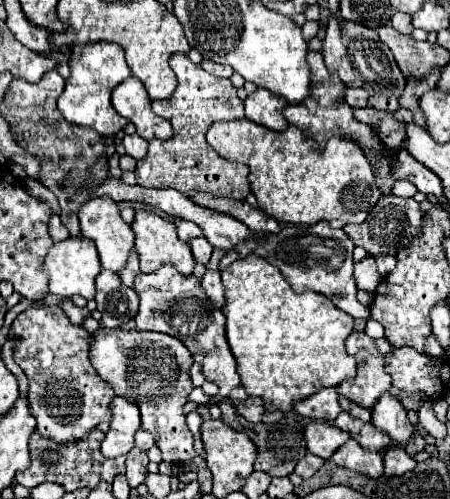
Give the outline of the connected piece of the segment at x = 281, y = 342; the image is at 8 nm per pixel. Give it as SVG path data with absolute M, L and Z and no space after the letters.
M255 254L235 260L227 268L223 268L221 278L225 286L223 314L227 316L227 340L237 360L237 374L241 376L243 388L249 396L265 398L265 408L269 412L287 412L291 410L293 402L311 396L321 388L337 386L343 380L351 380L355 376L355 358L345 350L345 340L353 330L353 320L325 296L313 290L307 290L303 294L293 292L281 272L277 272L277 268Z

